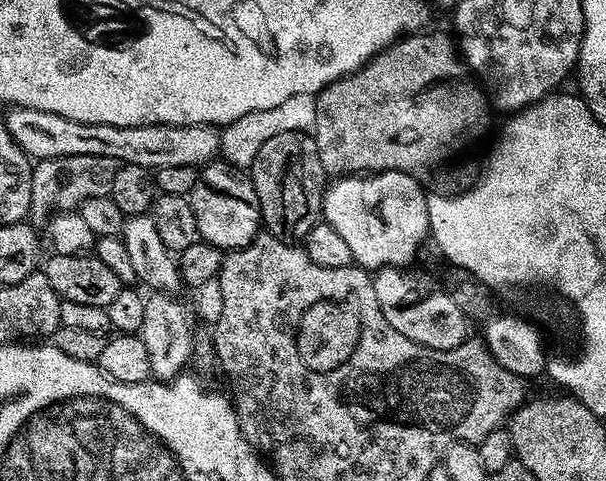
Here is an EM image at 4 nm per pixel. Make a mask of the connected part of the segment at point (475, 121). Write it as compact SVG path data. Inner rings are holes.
M411 33L402 36L391 47L385 47L378 55L373 55L359 71L353 71L351 75L345 75L343 79L332 81L323 91L318 92L315 101L316 125L312 134L316 141L316 149L320 153L320 165L324 165L327 176L341 177L359 173L399 171L400 173L408 173L408 177L412 177L416 182L421 183L423 188L429 189L434 193L461 193L474 186L476 176L480 171L480 160L483 158L482 146L485 145L486 134L490 131L492 104L487 92L477 82L471 81L469 78L466 80L462 76L464 67L456 54L456 47L452 42L451 36L449 34L447 34L448 36L426 34Z

